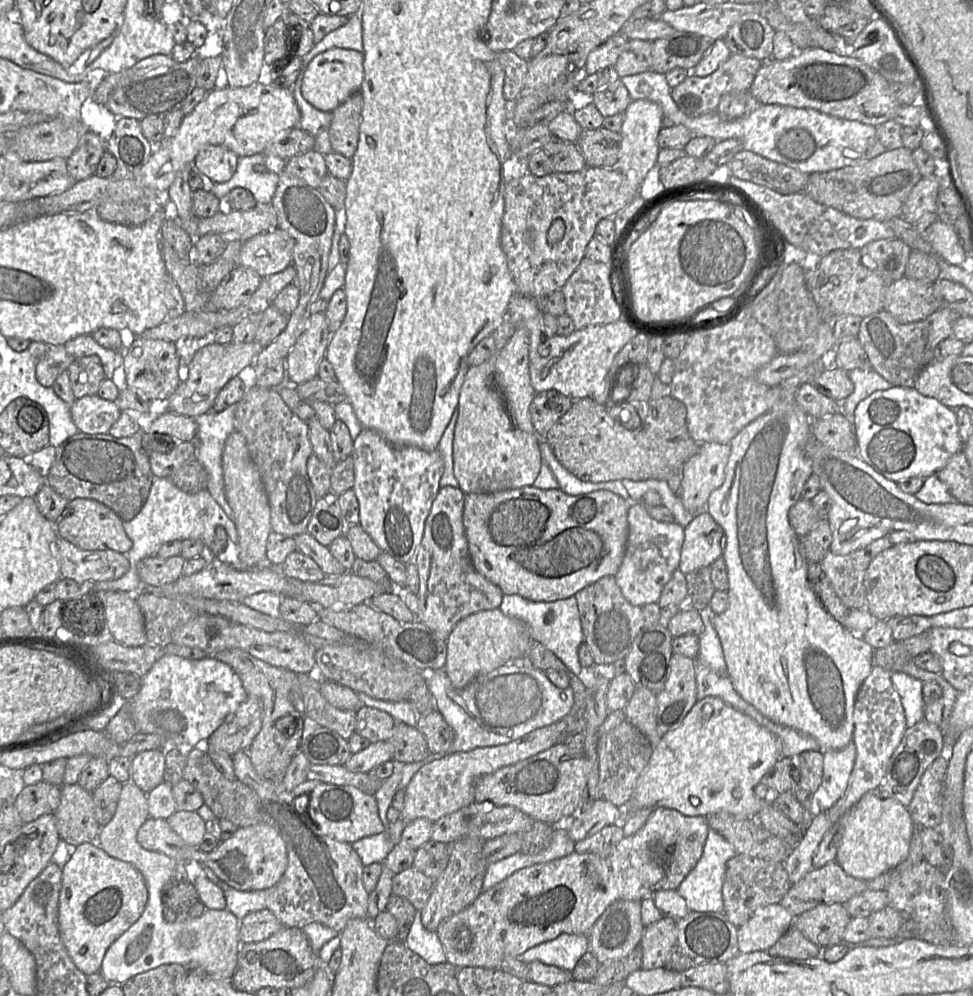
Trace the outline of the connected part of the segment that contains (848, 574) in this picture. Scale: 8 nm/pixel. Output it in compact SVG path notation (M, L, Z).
M883 536L874 540L869 545L846 555L836 555L828 550L820 561L822 569L829 578L836 595L848 609L866 608L866 594L863 583L865 572L872 559L891 545L893 544L889 536Z

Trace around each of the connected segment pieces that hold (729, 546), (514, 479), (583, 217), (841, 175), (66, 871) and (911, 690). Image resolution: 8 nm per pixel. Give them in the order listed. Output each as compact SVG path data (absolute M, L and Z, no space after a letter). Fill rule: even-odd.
M821 311L821 322L814 332L804 340L800 350L813 352L813 363L794 376L780 382L780 399L766 413L762 414L747 426L745 426L736 436L730 445L730 456L725 469L723 483L712 491L706 503L708 512L717 524L719 524L726 536L726 545L722 556L725 560L728 576L728 607L721 613L712 615L712 625L716 630L724 654L727 667L727 675L731 680L735 691L747 703L757 709L763 716L782 726L796 729L804 734L813 737L820 746L820 752L839 751L844 749L853 739L854 733L854 706L856 696L863 682L871 674L874 665L874 649L862 638L862 636L850 631L840 624L822 605L807 576L808 560L805 557L801 544L802 537L799 537L788 519L789 509L801 498L802 489L813 473L811 460L805 454L805 445L809 441L811 434L811 419L801 409L795 401L795 392L801 384L813 382L814 379L831 365L831 354L836 348L838 341L833 332L834 319L838 317L825 316Z
M506 310L506 319L497 329L495 329L490 334L493 337L494 343L495 343L494 354L491 355L488 359L486 359L483 363L481 363L477 366L468 367L468 370L467 370L465 377L464 377L463 384L462 384L461 389L460 389L460 395L459 395L459 401L458 401L459 415L458 415L458 419L457 419L457 422L455 425L454 438L453 438L453 471L454 471L454 475L455 475L456 479L458 480L459 488L465 494L493 493L493 492L498 492L498 491L502 491L502 490L520 488L523 486L530 486L534 483L534 481L536 480L536 478L540 472L542 458L541 458L540 449L539 449L539 437L537 436L537 434L529 434L529 433L525 432L524 430L521 430L516 425L516 421L515 421L514 417L512 417L512 419L508 419L505 416L505 414L502 412L496 395L491 393L486 387L487 380L492 375L494 375L496 356L501 351L501 349L507 344L507 342L510 339L510 337L512 336L514 330L515 330L515 327L513 326L513 324L511 324L507 320L507 310Z
M586 167L579 172L553 172L543 177L525 173L507 182L500 241L516 293L543 299L561 290L585 258L597 224L604 218L613 218L638 194L638 182L616 167ZM557 219L564 221L565 234L560 242L551 244L548 230Z
M906 147L886 150L864 164L845 166L826 172L814 172L803 192L816 202L860 219L887 221L901 216L903 204L911 189L922 178Z
M96 842L73 848L71 856L62 866L58 927L62 942L76 967L86 976L101 971L108 948L140 918L147 901L145 880L133 865L109 856Z
M902 672L891 673L891 680L901 698L907 728L925 720L923 682Z

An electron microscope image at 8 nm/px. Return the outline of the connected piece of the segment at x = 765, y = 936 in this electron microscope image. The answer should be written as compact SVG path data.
M780 903L758 909L746 923L738 927L739 952L767 951L793 925L794 919L794 915Z

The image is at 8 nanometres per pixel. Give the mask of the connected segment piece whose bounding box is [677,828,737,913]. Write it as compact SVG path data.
M709 829L701 858L677 889L678 893L686 900L689 911L724 913L722 886L726 863L736 854L732 844L715 830Z

